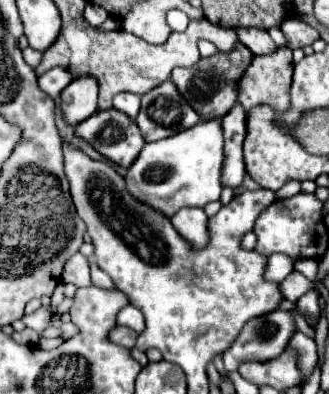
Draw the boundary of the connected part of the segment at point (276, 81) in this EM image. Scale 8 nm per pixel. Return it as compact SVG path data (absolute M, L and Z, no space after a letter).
M288 47L278 49L272 55L254 55L242 79L238 81L238 101L244 111L250 111L258 105L268 105L274 113L284 113L290 107L290 81L292 81L292 51Z

